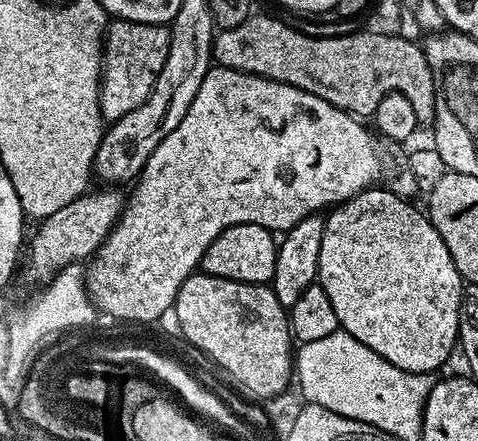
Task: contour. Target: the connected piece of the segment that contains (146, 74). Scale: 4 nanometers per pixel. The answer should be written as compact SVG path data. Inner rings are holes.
M117 18L109 21L102 46L102 78L98 89L103 121L113 122L124 117L152 94L156 78L168 58L170 31L165 24L145 24Z

